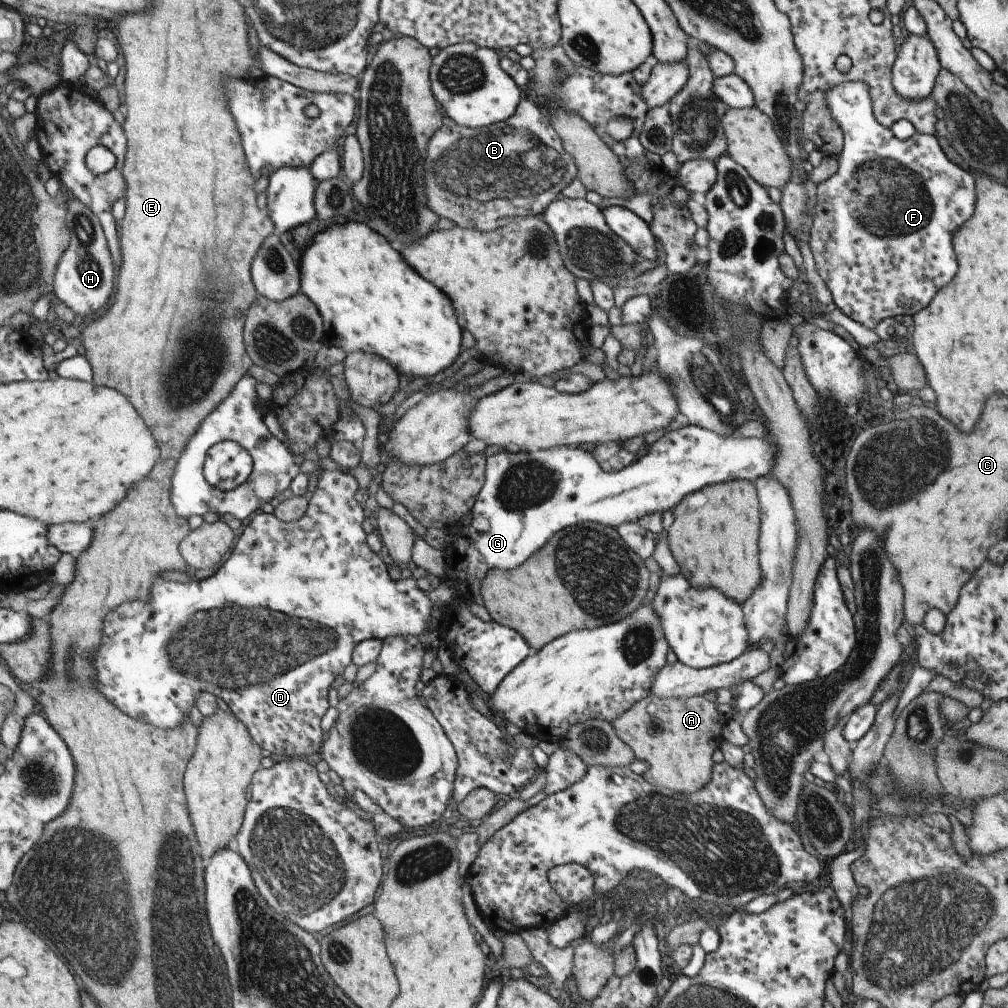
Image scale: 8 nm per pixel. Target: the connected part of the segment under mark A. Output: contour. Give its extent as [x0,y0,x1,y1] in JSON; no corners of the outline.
[611,696,723,793]

